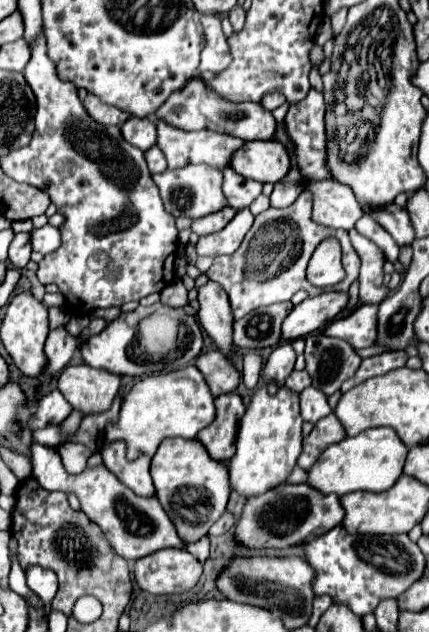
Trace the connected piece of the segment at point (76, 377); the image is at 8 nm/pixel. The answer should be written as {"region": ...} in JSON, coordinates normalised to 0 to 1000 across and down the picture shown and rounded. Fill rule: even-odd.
{"region":[[[203,576],[156,579],[133,598],[133,614],[152,633],[161,633],[170,649],[207,658],[259,646],[277,617],[277,601],[282,598],[273,592],[226,585]]]}

